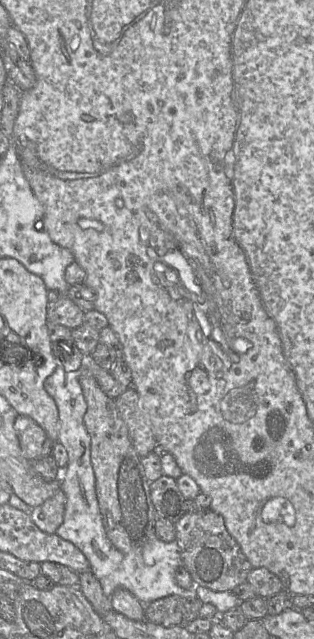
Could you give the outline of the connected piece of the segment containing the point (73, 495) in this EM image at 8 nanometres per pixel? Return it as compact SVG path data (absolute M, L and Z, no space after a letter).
M56 357L56 369L44 381L44 388L55 401L59 414L58 442L68 454L68 462L62 469L60 488L66 496L64 520L56 535L74 544L87 558L91 572L100 582L104 594L110 598L118 588L128 590L142 604L178 595L184 599L196 598L194 587L181 588L175 581L176 570L183 565L176 541L164 542L158 538L146 544L142 550L126 554L116 549L108 539L95 487L95 475L90 456L90 437L84 424L87 403L76 373L67 372Z

